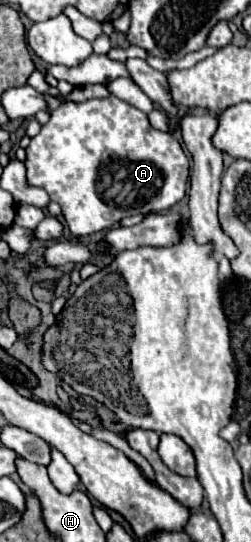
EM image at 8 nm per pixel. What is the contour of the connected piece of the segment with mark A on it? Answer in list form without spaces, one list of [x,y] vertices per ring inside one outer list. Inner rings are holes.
[[[115,96],[61,104],[53,110],[49,122],[41,126],[41,132],[31,138],[25,152],[27,184],[43,188],[49,198],[61,206],[63,218],[73,236],[95,234],[125,216],[169,210],[185,196],[189,178],[189,160],[179,140],[169,132],[155,130],[145,112]]]

